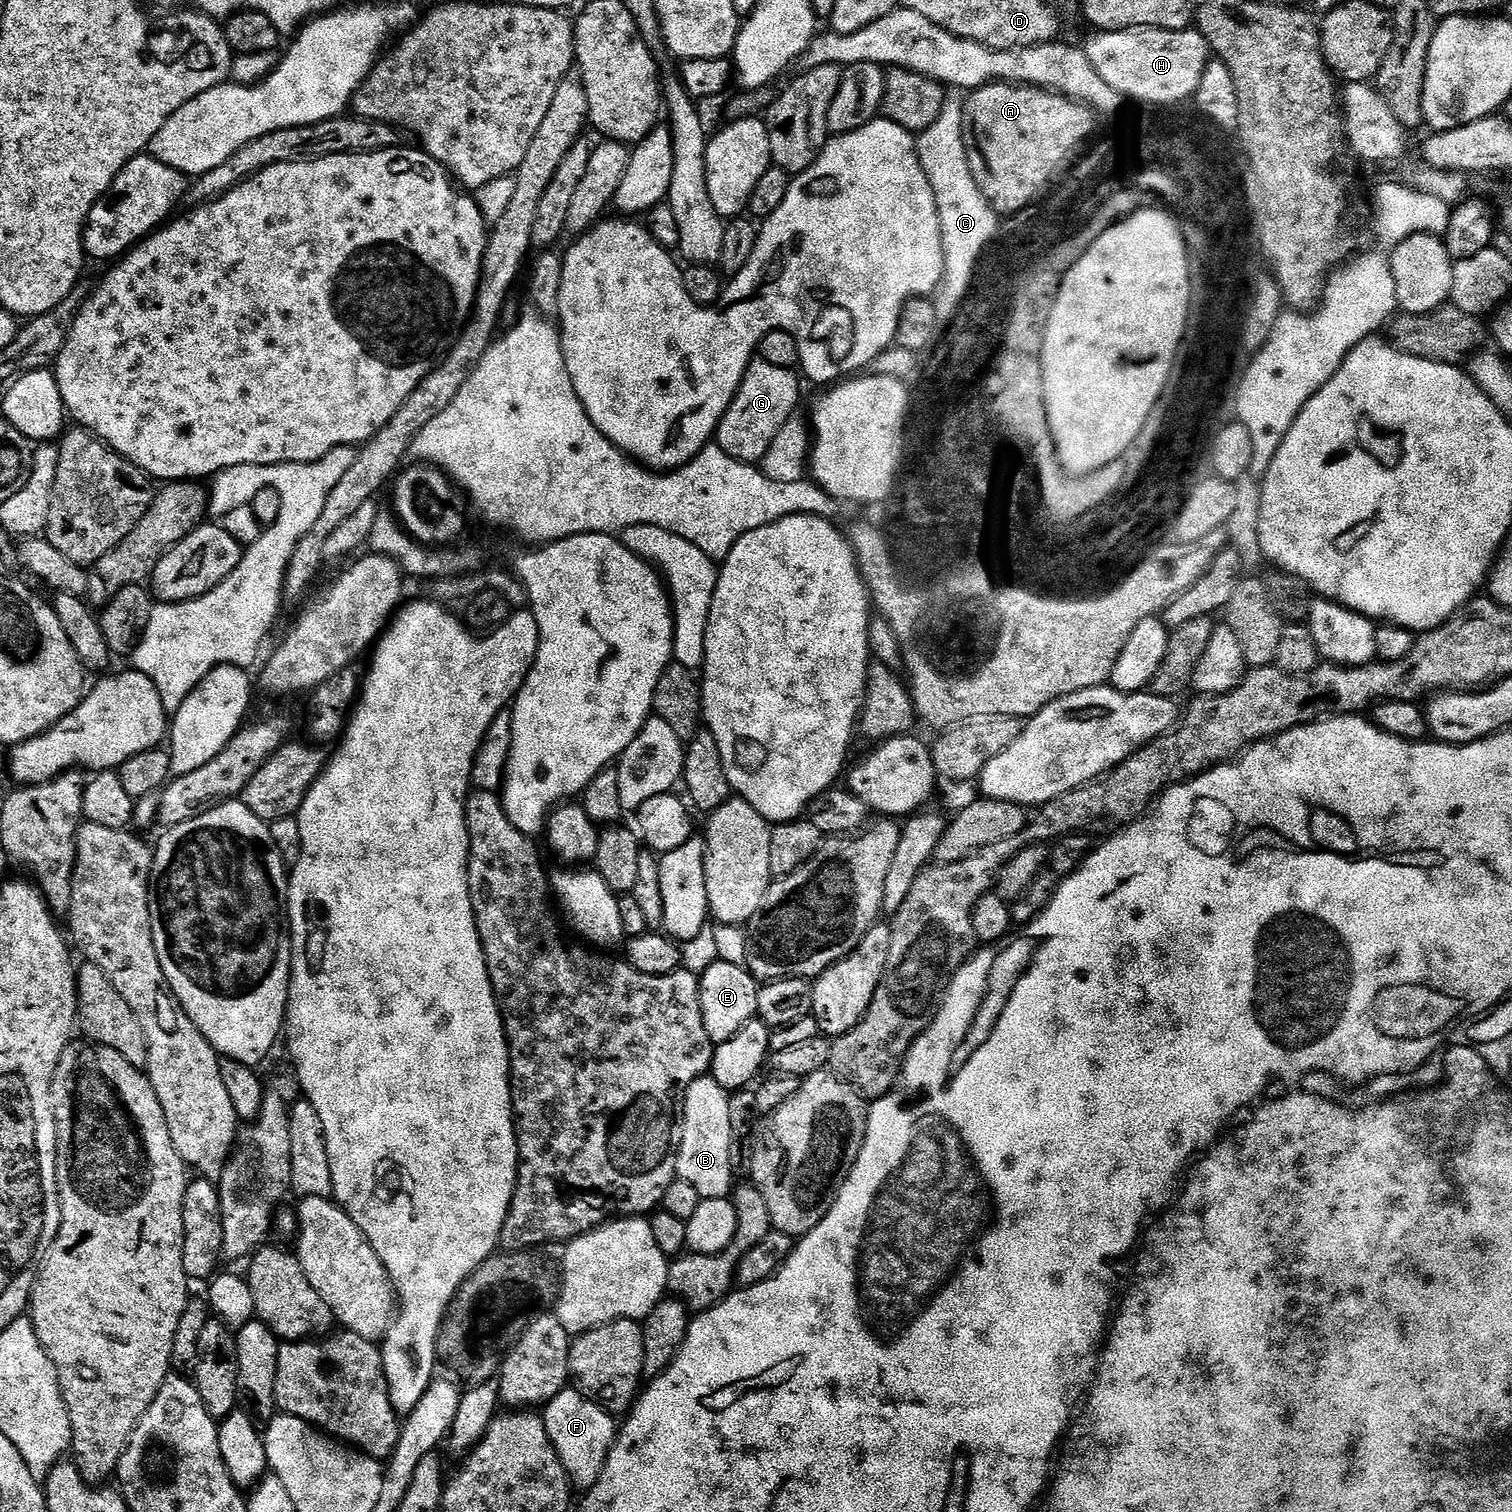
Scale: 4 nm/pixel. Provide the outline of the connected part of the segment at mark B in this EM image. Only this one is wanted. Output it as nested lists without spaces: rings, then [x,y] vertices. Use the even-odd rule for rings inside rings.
[[[711,1074],[700,1076],[682,1093],[682,1119],[676,1150],[676,1174],[679,1179],[690,1182],[694,1190],[698,1190],[701,1200],[725,1198],[734,1188],[734,1183],[732,1184],[734,1158],[730,1154],[731,1109],[730,1094],[722,1086],[718,1086],[718,1082],[714,1082]]]

